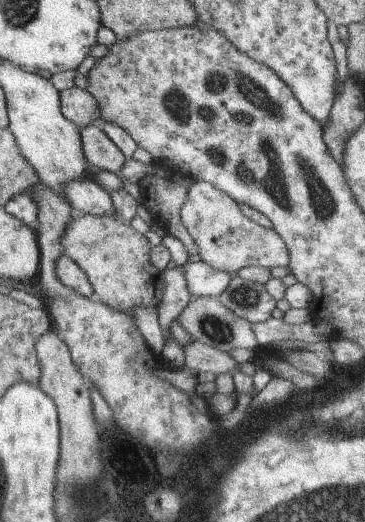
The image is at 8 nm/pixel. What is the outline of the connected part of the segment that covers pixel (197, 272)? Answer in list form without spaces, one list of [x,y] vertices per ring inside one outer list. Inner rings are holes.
[[[205,261],[185,263],[182,266],[186,272],[186,279],[190,293],[194,297],[220,297],[230,287],[231,274],[214,269]]]

